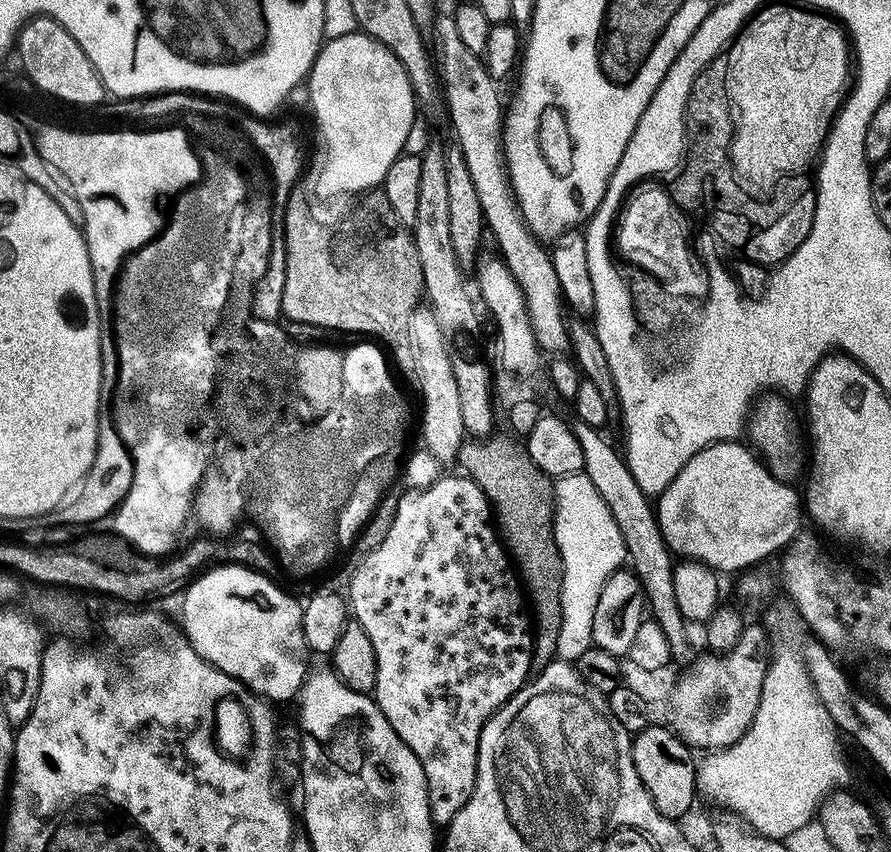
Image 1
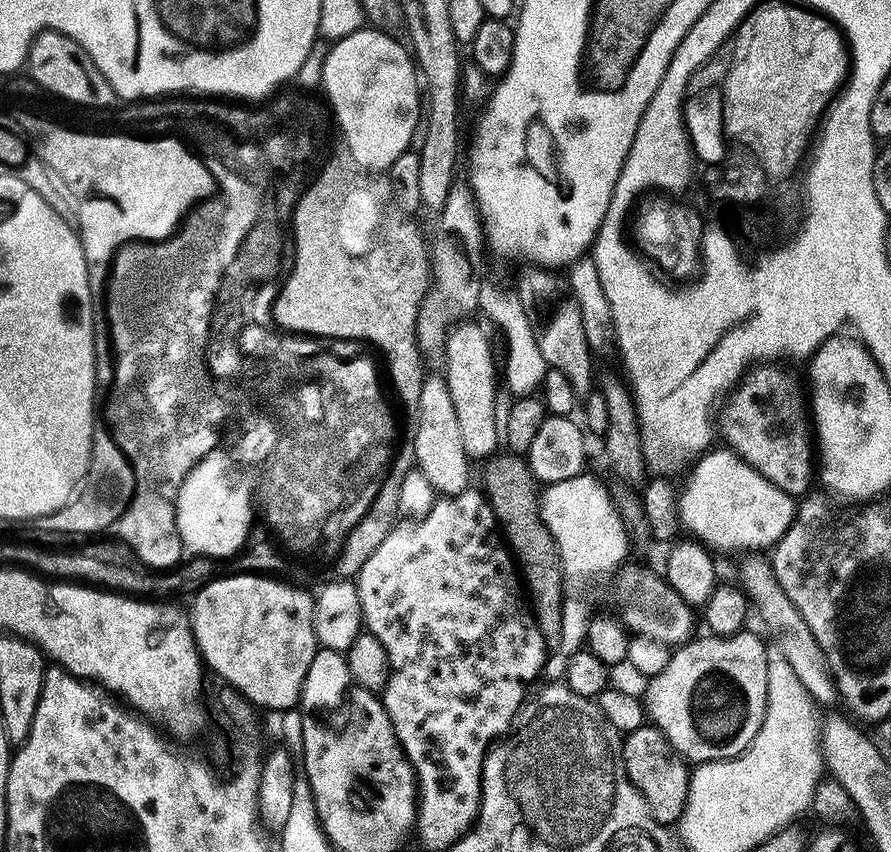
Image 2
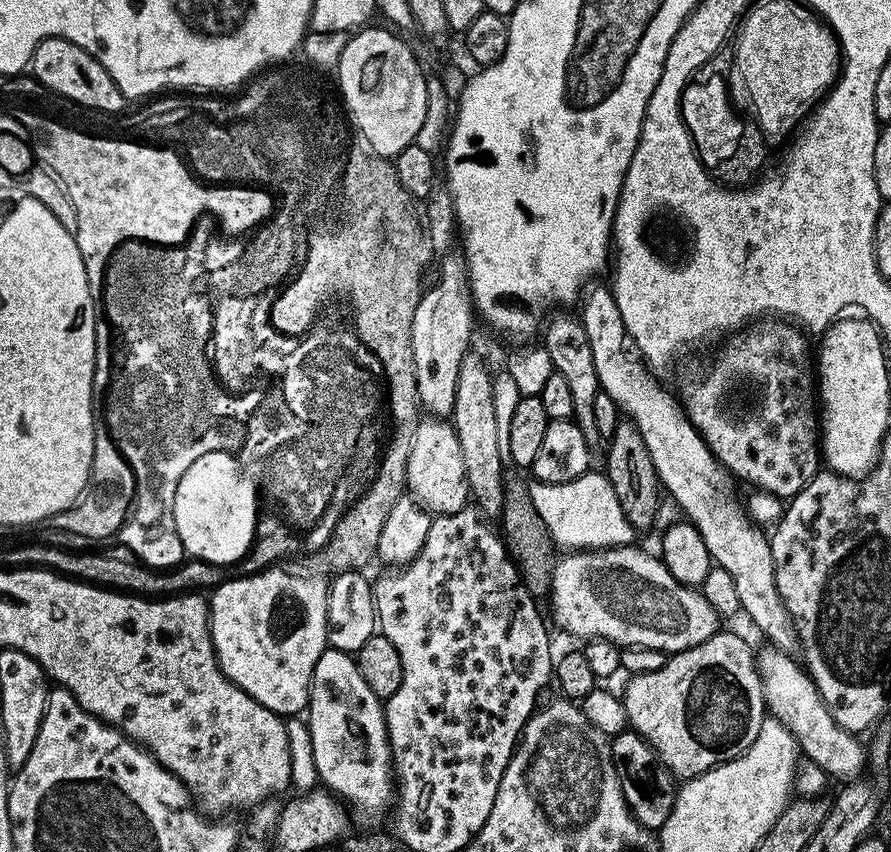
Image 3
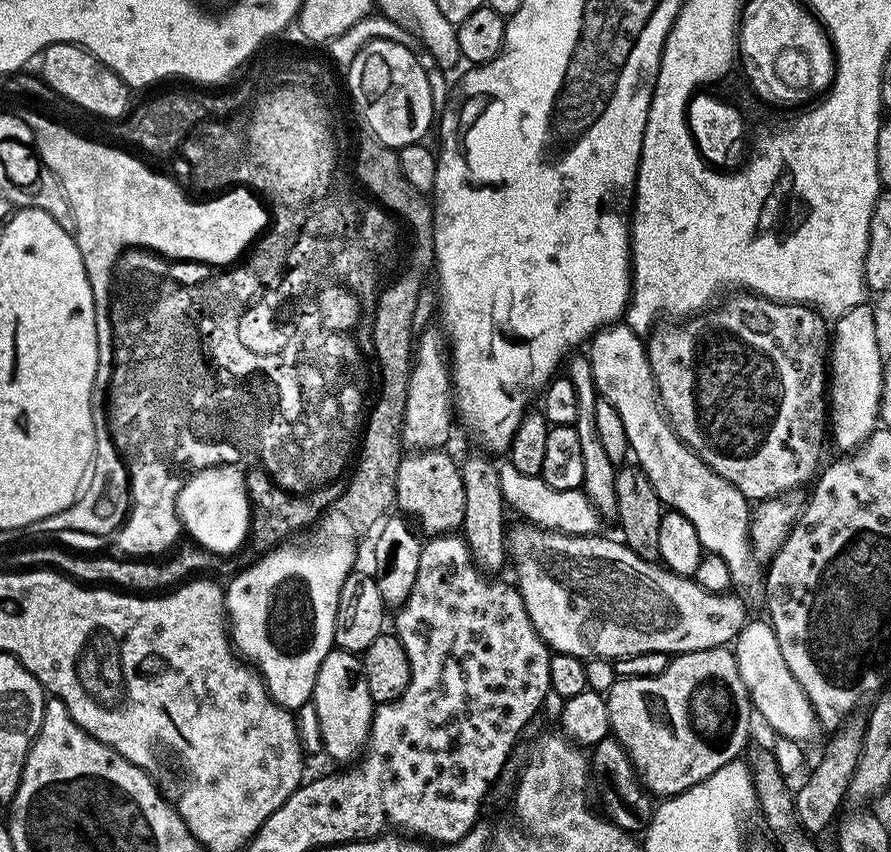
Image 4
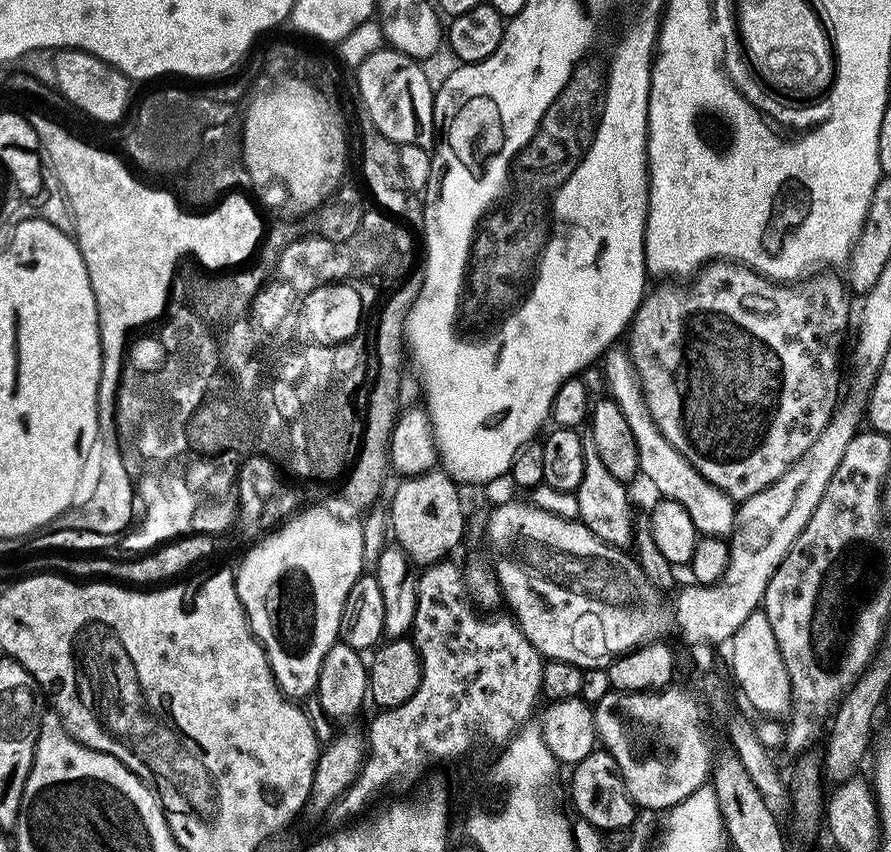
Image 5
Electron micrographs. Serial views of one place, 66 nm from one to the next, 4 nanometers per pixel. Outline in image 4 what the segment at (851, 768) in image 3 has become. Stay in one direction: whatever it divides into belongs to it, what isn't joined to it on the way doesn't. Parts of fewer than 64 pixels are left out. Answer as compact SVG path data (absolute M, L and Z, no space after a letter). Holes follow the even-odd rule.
M749 619L736 636L734 651L738 674L742 674L742 682L746 682L755 715L759 719L761 716L773 728L773 733L806 744L812 735L821 731L816 712L794 674L790 674L790 666L786 666L786 658L782 658L778 638L767 619Z

